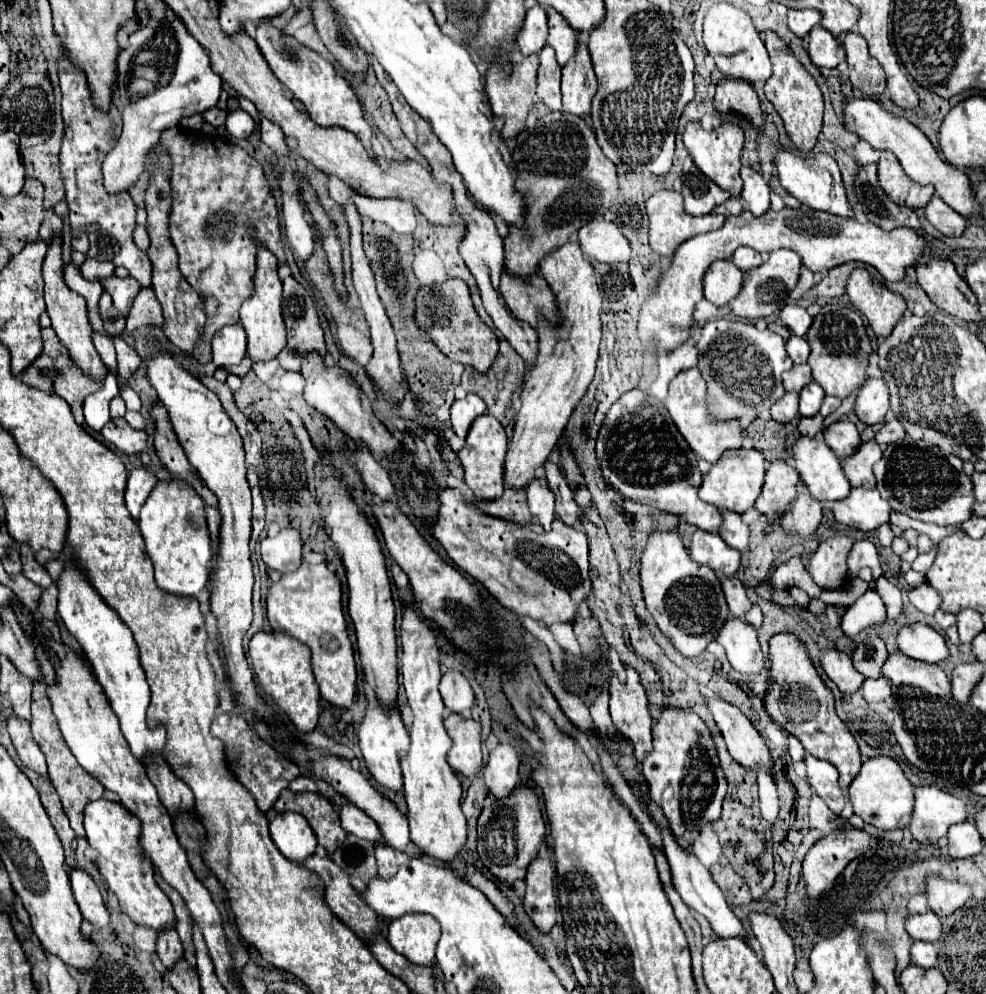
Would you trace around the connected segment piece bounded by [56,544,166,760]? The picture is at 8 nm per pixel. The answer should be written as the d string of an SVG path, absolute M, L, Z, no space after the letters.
M64 544L62 550L62 560L64 560L64 570L56 582L58 586L58 614L70 634L80 642L86 658L90 660L98 682L102 684L110 706L114 708L122 734L132 750L132 754L142 760L144 756L156 752L164 756L164 742L166 742L166 732L162 728L150 730L146 726L146 708L150 702L150 688L148 682L142 674L142 668L138 666L138 648L134 644L130 628L122 622L122 618L96 594L92 582L88 580L86 570L76 562L76 552L72 546Z

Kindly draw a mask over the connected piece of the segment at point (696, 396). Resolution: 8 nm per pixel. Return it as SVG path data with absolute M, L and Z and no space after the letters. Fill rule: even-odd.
M690 368L680 372L672 382L670 382L670 390L666 396L666 408L674 420L674 424L678 426L680 434L686 438L686 442L690 444L690 448L706 462L714 464L718 462L718 458L732 448L742 448L742 430L738 426L736 420L726 420L726 422L718 422L714 420L708 410L706 410L706 382L700 374L698 368Z

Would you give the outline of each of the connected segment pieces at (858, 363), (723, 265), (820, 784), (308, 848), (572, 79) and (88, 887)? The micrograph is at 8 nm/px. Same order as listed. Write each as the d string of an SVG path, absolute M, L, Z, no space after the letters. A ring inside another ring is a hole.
M838 304L822 306L820 314L814 318L806 334L806 340L812 348L808 358L808 366L812 368L812 378L824 388L826 394L846 398L850 392L858 390L866 382L868 356L872 348L858 310Z
M730 260L714 262L704 276L704 298L716 306L726 306L738 296L742 278L744 274Z
M806 754L804 764L808 768L808 782L814 788L814 792L828 804L828 808L836 816L840 816L844 808L844 792L838 786L838 770L830 762L818 760L810 754Z
M276 812L270 816L270 834L278 850L294 862L304 862L316 852L316 834L302 814Z
M578 34L578 50L572 62L562 68L562 112L576 116L590 114L590 102L596 94L596 76L584 38Z
M74 868L70 870L70 880L72 880L74 898L80 906L82 918L92 922L96 928L106 926L110 922L110 914L102 902L102 894L96 882L92 880L92 876L80 868Z

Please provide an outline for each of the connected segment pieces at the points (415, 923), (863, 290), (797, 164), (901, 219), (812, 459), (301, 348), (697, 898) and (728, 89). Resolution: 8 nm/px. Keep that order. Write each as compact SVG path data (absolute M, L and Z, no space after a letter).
M404 914L388 924L390 946L412 964L428 966L440 938L438 922L428 914Z
M854 270L850 274L846 294L850 298L850 304L868 318L874 334L880 338L890 336L896 322L906 312L904 298L896 292L890 292L866 270Z
M780 150L776 152L776 170L778 170L778 178L782 182L782 186L794 196L798 198L804 206L812 208L812 210L824 210L836 216L844 216L844 218L852 218L852 206L848 204L846 192L844 192L844 184L842 184L842 176L838 170L838 164L834 162L832 156L828 154L812 154L808 158L800 158L788 150Z
M876 164L858 168L858 178L854 180L854 192L868 220L880 226L882 230L892 230L898 226L908 226L908 228L920 226L916 222L918 220L916 214L910 208L898 206L892 200L888 200L888 196L878 184Z
M800 436L794 446L794 468L808 492L820 502L834 502L850 494L850 482L846 480L840 460L826 446L824 440Z
M288 276L284 280L284 298L282 298L282 314L284 318L292 318L292 330L288 330L288 344L284 346L284 350L278 354L278 362L284 370L300 370L300 364L304 360L304 356L310 350L318 350L322 356L326 356L326 346L324 346L324 332L318 320L318 312L316 312L316 304L312 300L312 296L308 294L308 290L294 278Z
M660 828L660 834L664 838L664 848L666 848L666 858L668 858L668 864L670 864L670 870L672 870L672 882L674 882L674 888L676 892L682 896L684 904L700 914L704 914L708 918L708 922L712 924L712 930L720 936L720 938L730 938L730 936L744 936L744 928L740 924L740 920L736 918L736 914L728 908L726 900L724 900L724 894L720 892L720 888L714 884L710 872L698 862L698 858L690 852L684 852L674 836L666 830L666 828Z
M724 78L716 86L714 108L720 114L728 114L728 112L742 114L756 128L760 128L764 124L764 112L760 108L758 94L754 92L754 88L750 84L746 84L742 80Z

